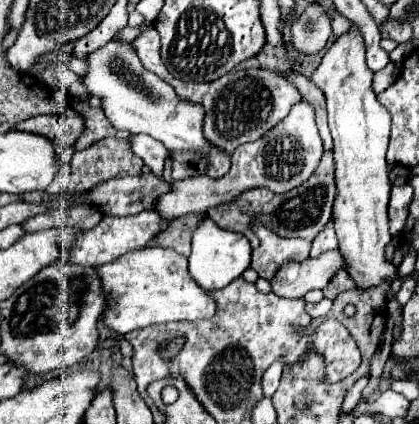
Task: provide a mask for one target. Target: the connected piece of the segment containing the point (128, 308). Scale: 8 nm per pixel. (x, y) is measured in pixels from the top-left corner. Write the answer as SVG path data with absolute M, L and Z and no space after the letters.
M142 248L120 256L112 264L96 268L100 284L106 296L106 308L102 320L118 334L128 334L138 328L146 328L160 322L176 320L200 320L216 314L216 302L206 290L202 290L188 272L186 256L168 248Z

